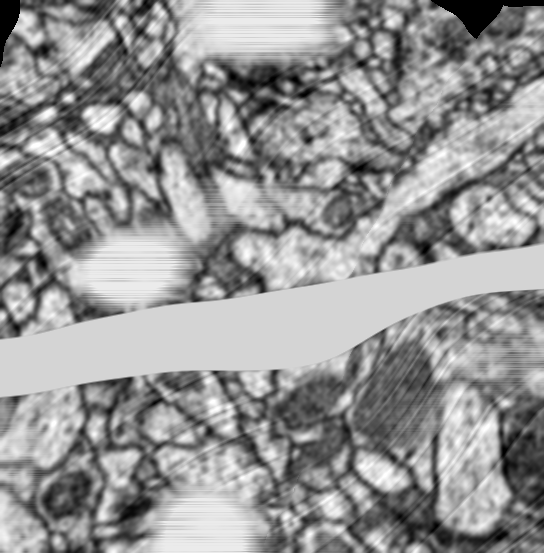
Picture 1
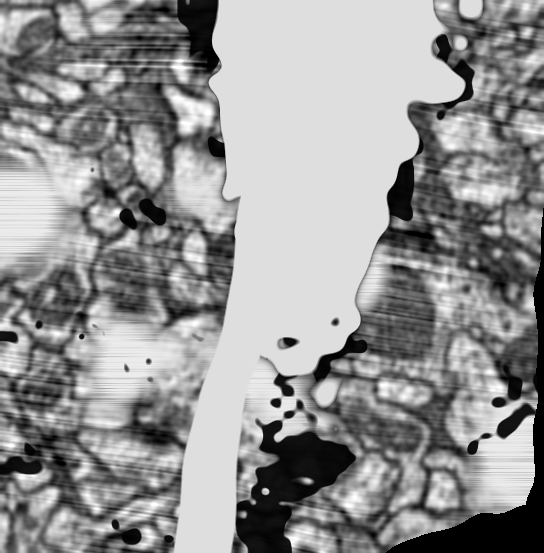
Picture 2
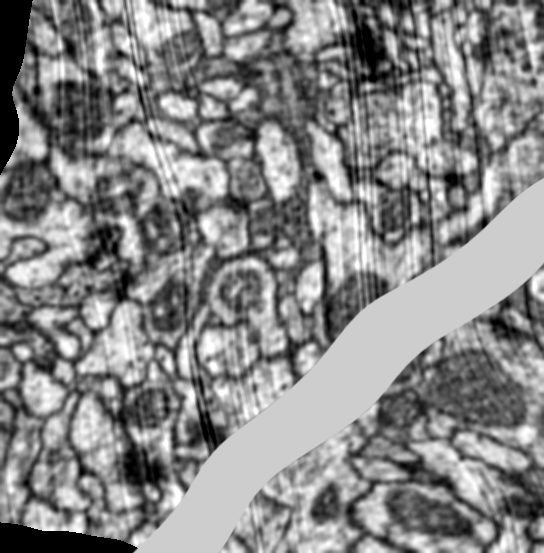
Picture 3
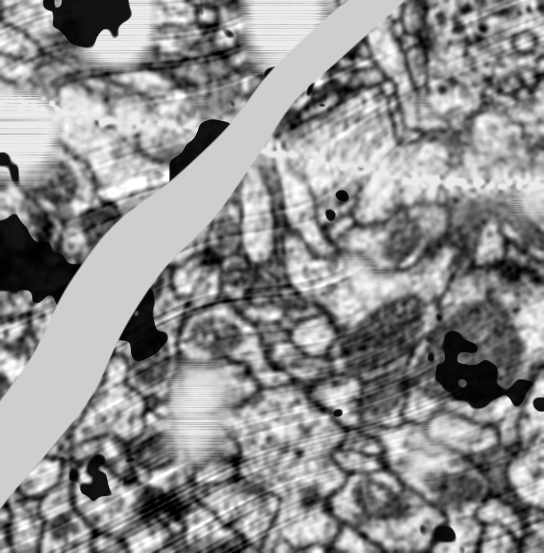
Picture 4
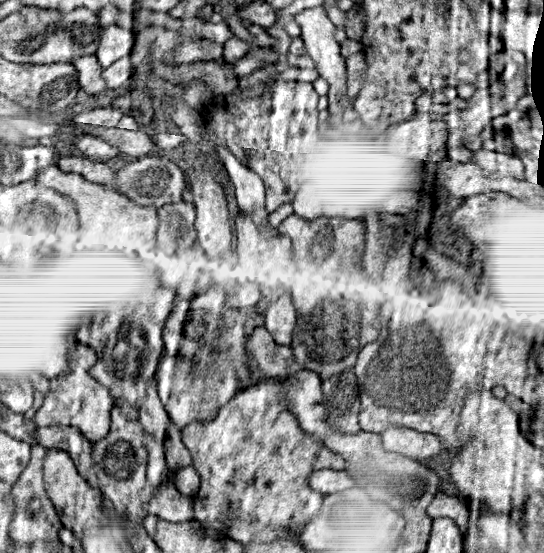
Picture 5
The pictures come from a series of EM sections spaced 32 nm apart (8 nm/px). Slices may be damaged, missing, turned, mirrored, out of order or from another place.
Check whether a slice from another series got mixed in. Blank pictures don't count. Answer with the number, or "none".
none

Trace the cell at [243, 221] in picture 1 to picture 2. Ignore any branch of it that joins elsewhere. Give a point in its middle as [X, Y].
[193, 116]

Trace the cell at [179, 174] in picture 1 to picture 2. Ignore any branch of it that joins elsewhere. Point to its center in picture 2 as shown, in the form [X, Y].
[148, 164]

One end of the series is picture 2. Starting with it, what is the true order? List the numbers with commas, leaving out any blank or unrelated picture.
2, 5, 4, 3, 1

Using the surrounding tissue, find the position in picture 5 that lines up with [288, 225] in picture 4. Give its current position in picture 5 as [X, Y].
[242, 213]

